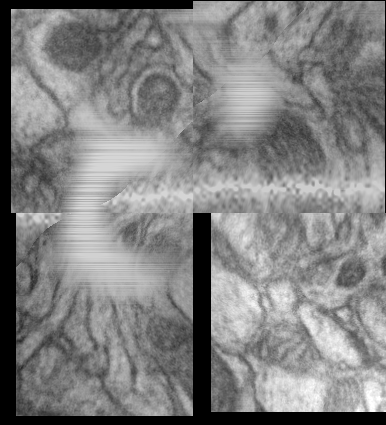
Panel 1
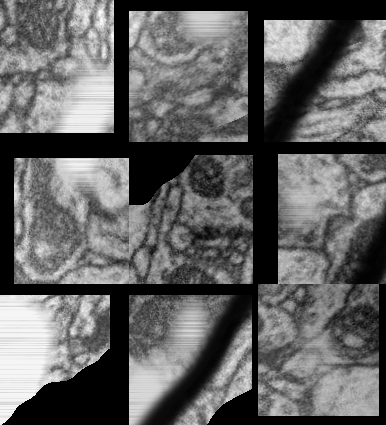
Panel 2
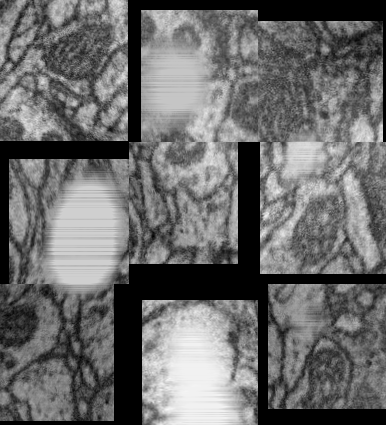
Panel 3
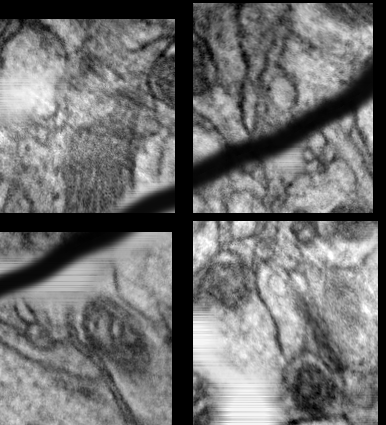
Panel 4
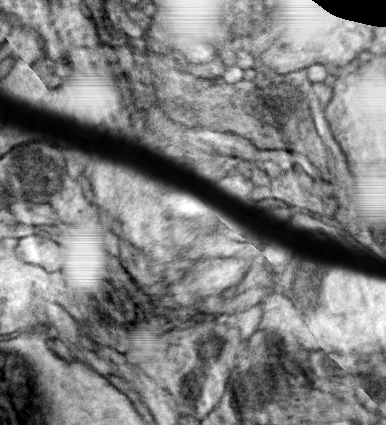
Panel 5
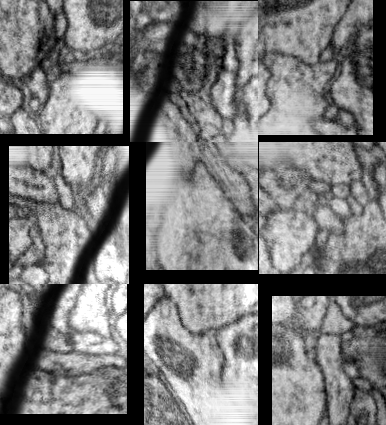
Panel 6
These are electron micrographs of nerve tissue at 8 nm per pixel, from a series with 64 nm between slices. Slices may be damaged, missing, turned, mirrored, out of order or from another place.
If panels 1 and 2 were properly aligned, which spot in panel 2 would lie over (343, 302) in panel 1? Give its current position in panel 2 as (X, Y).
(277, 311)

